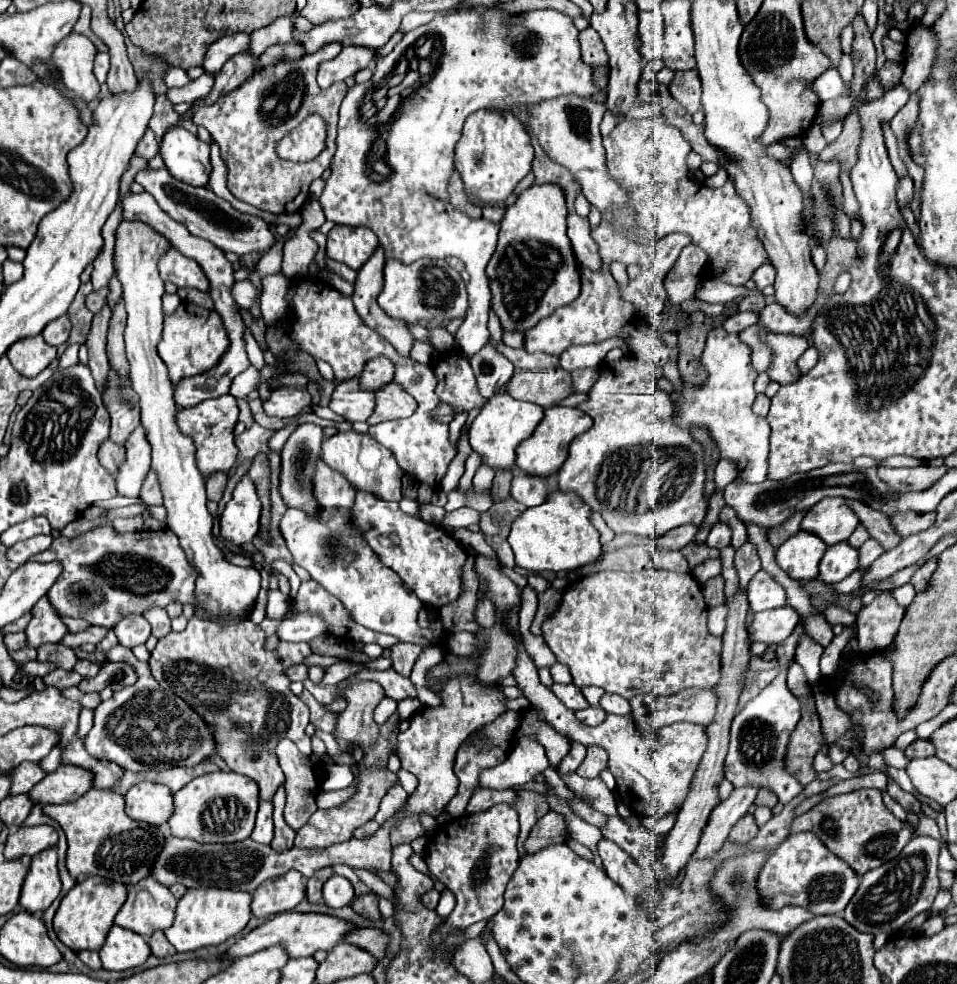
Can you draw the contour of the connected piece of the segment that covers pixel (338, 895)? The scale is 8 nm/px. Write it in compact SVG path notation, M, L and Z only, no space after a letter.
M332 875L326 883L324 883L324 903L332 909L350 905L354 899L354 887L346 877L340 875Z

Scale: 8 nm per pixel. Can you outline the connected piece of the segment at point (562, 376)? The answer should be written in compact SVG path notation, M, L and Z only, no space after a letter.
M560 367L548 371L520 371L510 377L506 393L514 399L536 403L548 409L572 395L570 373Z

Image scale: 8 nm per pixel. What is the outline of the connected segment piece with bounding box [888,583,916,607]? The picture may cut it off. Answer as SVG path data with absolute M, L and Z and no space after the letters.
M907 583L888 592L891 593L901 607L908 607L912 603L914 595L916 595L916 591L914 591L911 583Z

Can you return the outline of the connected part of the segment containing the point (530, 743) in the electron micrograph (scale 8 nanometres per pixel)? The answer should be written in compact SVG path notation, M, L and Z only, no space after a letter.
M522 737L518 747L506 757L504 763L488 767L480 773L480 785L490 789L508 789L512 785L524 785L550 767L546 751L536 737Z

